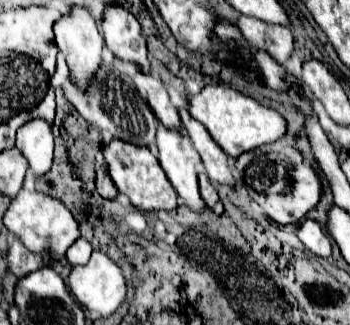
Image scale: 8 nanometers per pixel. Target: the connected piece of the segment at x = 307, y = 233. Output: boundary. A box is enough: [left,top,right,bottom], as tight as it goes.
[297,220,331,258]

